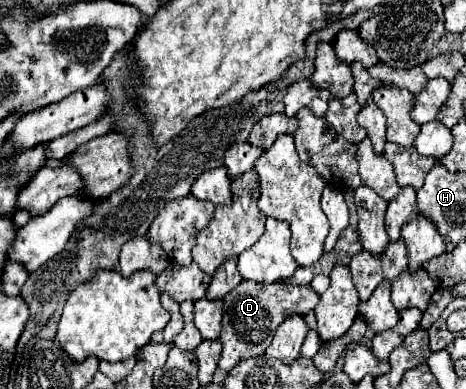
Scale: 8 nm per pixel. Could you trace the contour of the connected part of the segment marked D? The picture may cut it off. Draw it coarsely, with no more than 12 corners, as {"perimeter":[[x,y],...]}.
{"perimeter":[[242,280],[224,298],[218,368],[262,356],[312,286]]}

